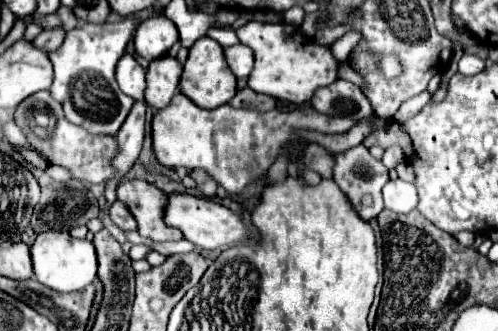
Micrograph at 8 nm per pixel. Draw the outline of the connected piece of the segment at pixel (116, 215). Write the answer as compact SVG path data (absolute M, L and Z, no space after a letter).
M114 202L112 206L110 206L110 220L120 228L120 230L124 230L124 232L132 232L132 230L136 230L136 222L134 222L134 218L132 218L132 214L128 214L126 212L126 206L122 206L122 202Z

